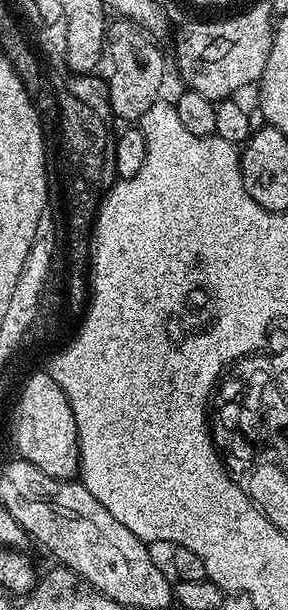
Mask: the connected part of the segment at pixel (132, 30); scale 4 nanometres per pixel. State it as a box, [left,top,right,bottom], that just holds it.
[105,19,165,122]

